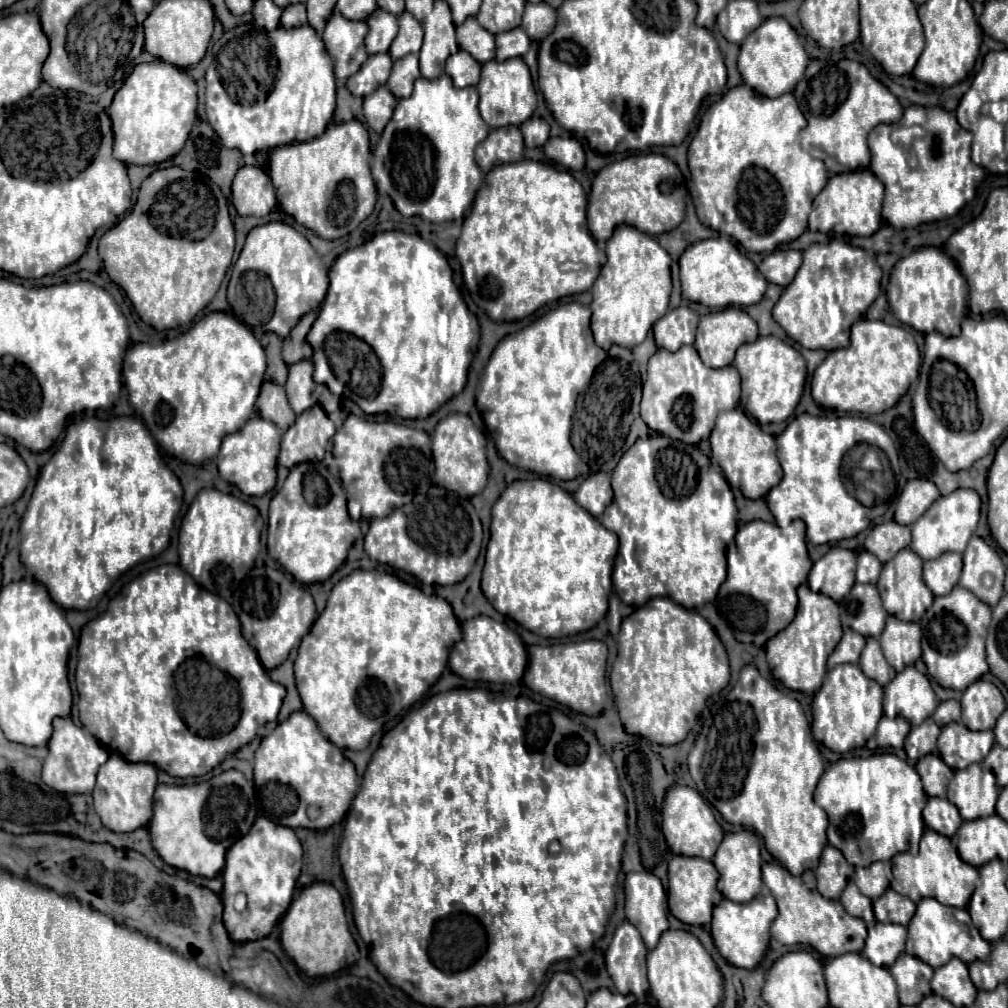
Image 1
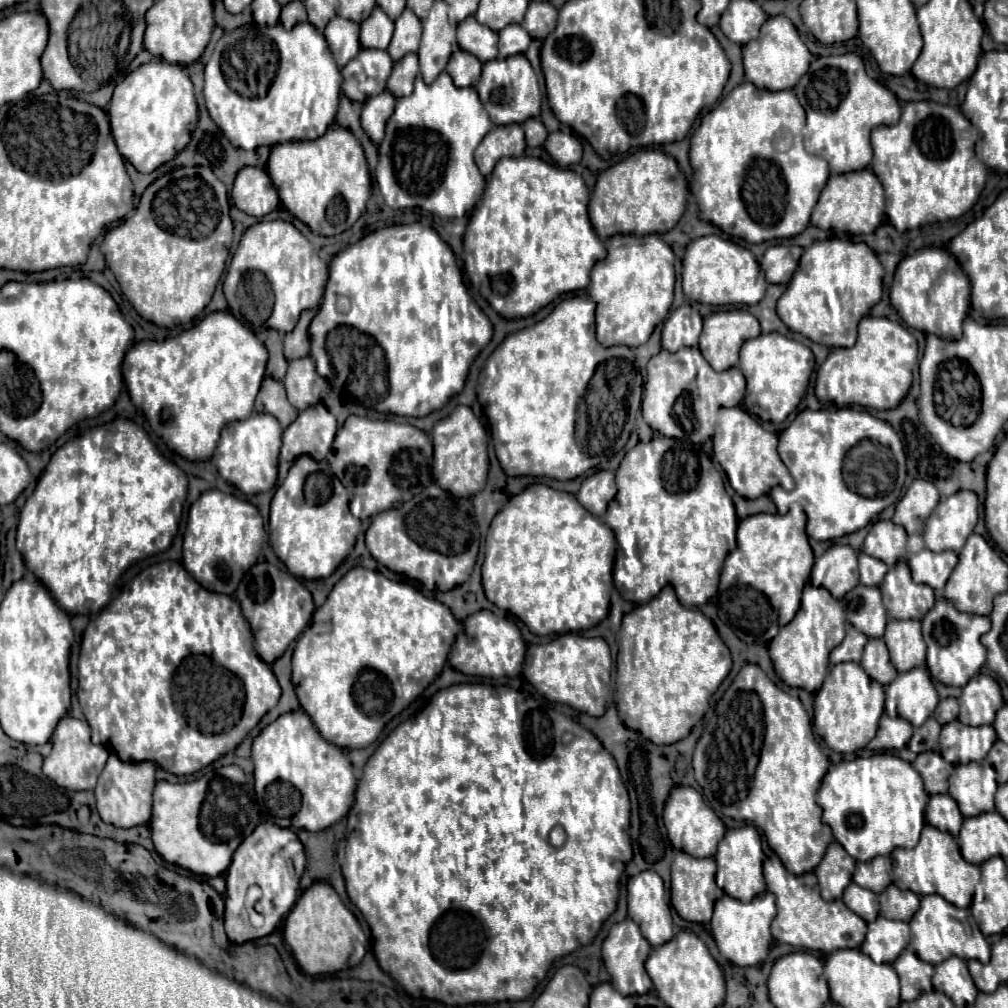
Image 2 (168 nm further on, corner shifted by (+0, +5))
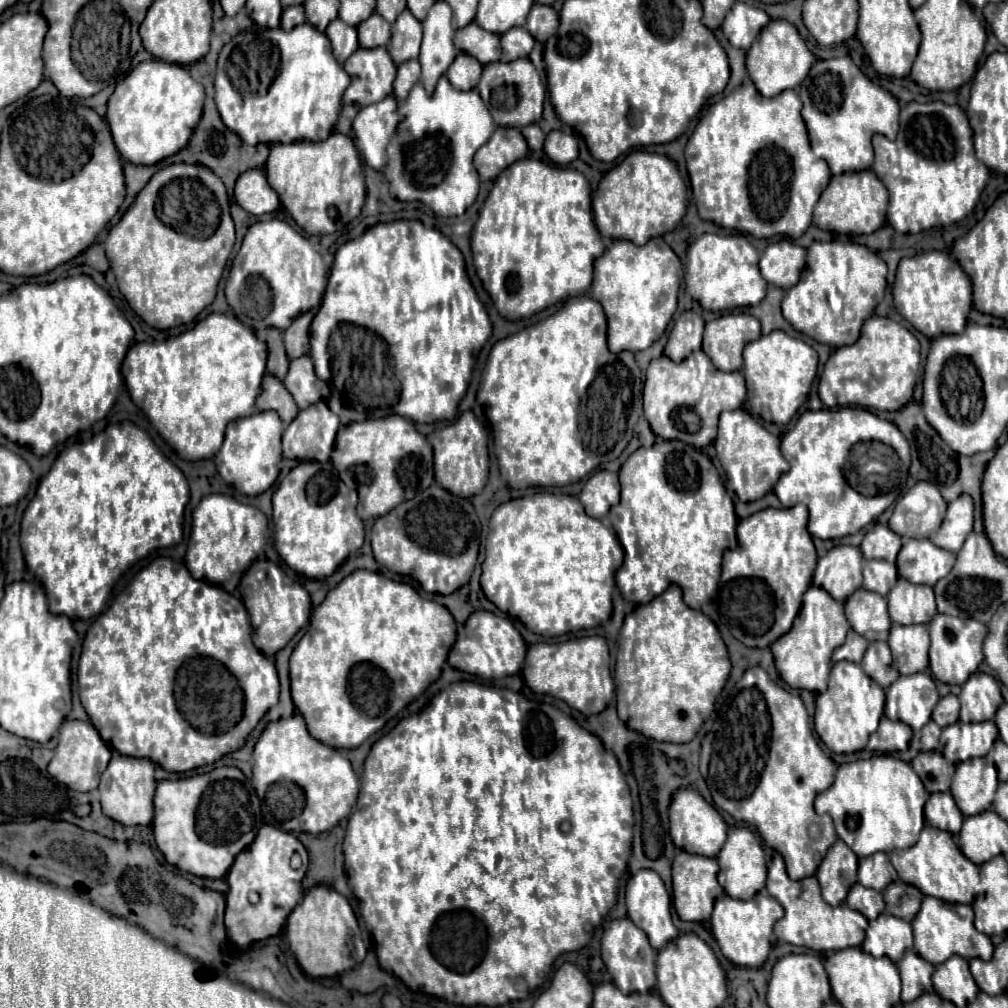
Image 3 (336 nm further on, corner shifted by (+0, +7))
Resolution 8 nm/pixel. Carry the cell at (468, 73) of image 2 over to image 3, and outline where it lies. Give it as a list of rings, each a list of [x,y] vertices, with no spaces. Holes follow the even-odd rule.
[[[459,53],[451,63],[451,67],[447,69],[447,79],[455,89],[469,91],[477,87],[481,71],[483,71],[483,65],[477,63],[477,59],[473,59],[467,53]]]

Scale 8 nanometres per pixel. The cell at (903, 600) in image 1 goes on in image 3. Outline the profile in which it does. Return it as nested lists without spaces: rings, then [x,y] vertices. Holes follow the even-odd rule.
[[[899,577],[897,583],[887,593],[889,615],[893,623],[911,625],[911,623],[929,623],[935,609],[935,595],[933,587],[915,585],[905,577]]]

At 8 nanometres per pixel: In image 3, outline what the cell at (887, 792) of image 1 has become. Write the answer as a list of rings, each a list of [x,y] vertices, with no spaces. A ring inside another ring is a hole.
[[[875,755],[839,765],[833,785],[817,795],[815,811],[831,815],[837,835],[857,857],[867,857],[877,851],[911,847],[925,827],[923,807],[927,799],[929,793],[909,763],[891,755]]]

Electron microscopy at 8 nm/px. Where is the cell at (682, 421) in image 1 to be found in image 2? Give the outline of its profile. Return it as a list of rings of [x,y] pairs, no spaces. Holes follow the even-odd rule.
[[[685,347],[679,349],[677,353],[669,353],[663,349],[655,357],[651,357],[647,365],[643,419],[651,429],[665,437],[687,439],[697,445],[713,437],[715,413],[721,407],[741,405],[743,395],[745,395],[745,377],[737,367],[719,373],[705,361],[697,347]]]

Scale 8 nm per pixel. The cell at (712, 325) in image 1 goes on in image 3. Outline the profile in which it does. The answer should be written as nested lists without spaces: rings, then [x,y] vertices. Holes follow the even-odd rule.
[[[727,313],[705,323],[703,351],[721,371],[739,371],[743,347],[761,337],[761,325],[753,315]]]

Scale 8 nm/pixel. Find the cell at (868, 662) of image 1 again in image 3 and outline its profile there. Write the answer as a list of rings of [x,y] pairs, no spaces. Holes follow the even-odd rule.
[[[885,641],[869,643],[869,647],[865,651],[865,657],[861,661],[861,667],[883,689],[887,689],[889,683],[893,683],[893,679],[899,677],[899,671],[895,669],[889,645]]]

